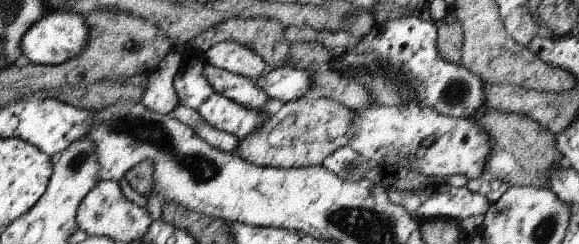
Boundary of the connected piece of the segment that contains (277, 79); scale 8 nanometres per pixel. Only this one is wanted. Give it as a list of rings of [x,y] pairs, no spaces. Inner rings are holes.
[[[287,64],[285,67],[267,69],[255,81],[257,86],[263,88],[268,98],[277,98],[286,103],[309,94],[313,73],[312,69],[295,69]]]

